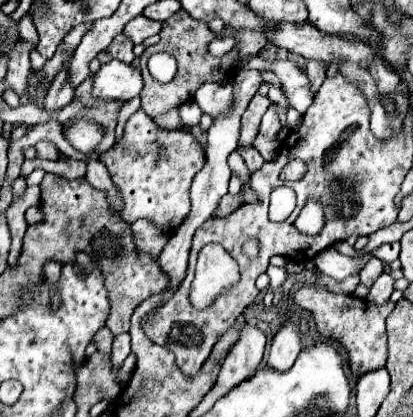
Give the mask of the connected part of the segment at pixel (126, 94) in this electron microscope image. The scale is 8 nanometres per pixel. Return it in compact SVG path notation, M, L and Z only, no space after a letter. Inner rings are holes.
M110 61L92 75L92 97L102 101L128 101L142 91L142 75L136 67Z

